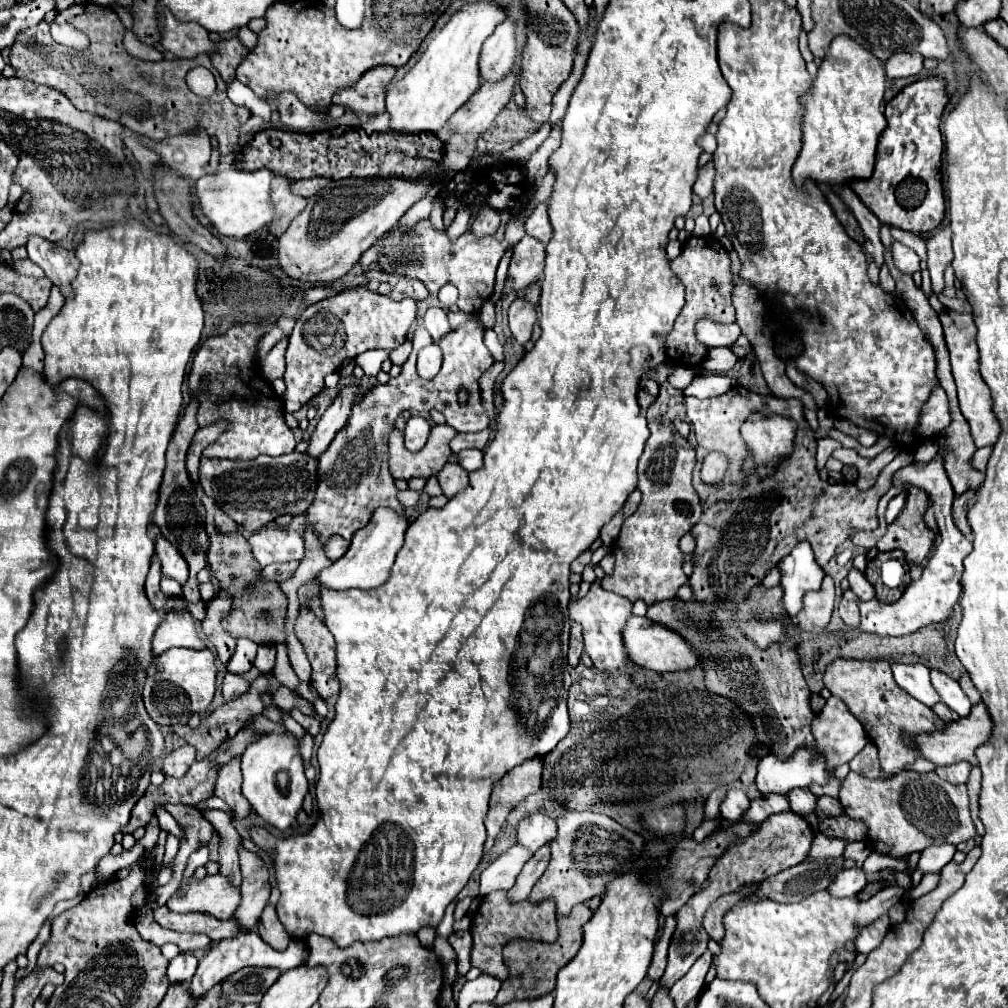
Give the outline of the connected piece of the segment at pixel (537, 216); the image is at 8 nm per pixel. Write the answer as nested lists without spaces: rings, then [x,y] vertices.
[[[539,204],[525,222],[525,234],[547,244],[551,240],[551,232],[553,230],[551,230],[549,216],[547,216],[547,204]]]

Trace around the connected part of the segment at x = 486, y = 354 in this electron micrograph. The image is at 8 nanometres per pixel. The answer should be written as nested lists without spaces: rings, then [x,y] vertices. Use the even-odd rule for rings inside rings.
[[[477,316],[465,326],[449,332],[439,340],[439,348],[443,350],[443,366],[433,380],[423,380],[417,374],[415,362],[419,348],[433,342],[425,326],[419,324],[413,332],[413,352],[409,360],[403,364],[401,374],[397,378],[389,378],[387,384],[377,384],[371,390],[365,390],[363,398],[353,404],[349,420],[341,432],[333,438],[329,448],[319,456],[317,464],[317,492],[313,504],[305,512],[305,528],[313,528],[321,542],[327,542],[333,534],[341,534],[343,538],[351,538],[359,528],[369,524],[375,508],[393,506],[401,510],[403,506],[397,500],[397,488],[393,476],[389,476],[389,432],[395,428],[395,420],[405,410],[443,412],[447,424],[457,432],[479,432],[489,426],[489,416],[483,408],[479,378],[483,372],[495,362],[491,352],[483,342],[483,324]],[[457,390],[469,390],[467,406],[457,404]]]

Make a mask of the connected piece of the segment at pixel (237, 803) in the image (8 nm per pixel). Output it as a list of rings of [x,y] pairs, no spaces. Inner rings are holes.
[[[235,758],[231,764],[227,764],[227,766],[223,766],[219,770],[215,796],[219,796],[219,798],[225,800],[225,804],[233,812],[233,818],[247,818],[249,812],[251,812],[251,806],[245,800],[245,796],[241,794],[241,782],[243,782],[243,778],[241,778],[239,762],[241,762],[241,758]]]

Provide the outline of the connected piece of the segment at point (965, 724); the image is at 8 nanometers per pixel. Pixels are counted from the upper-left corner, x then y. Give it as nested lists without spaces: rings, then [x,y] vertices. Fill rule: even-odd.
[[[979,702],[971,708],[971,714],[967,718],[959,718],[955,722],[949,722],[943,730],[923,732],[919,736],[903,734],[903,744],[907,744],[909,748],[915,748],[921,758],[925,758],[937,766],[955,764],[955,762],[969,762],[971,766],[977,766],[975,750],[977,750],[977,746],[981,746],[983,742],[989,740],[991,730],[993,730],[993,722],[991,722],[991,716],[987,712],[987,706],[983,702]]]

